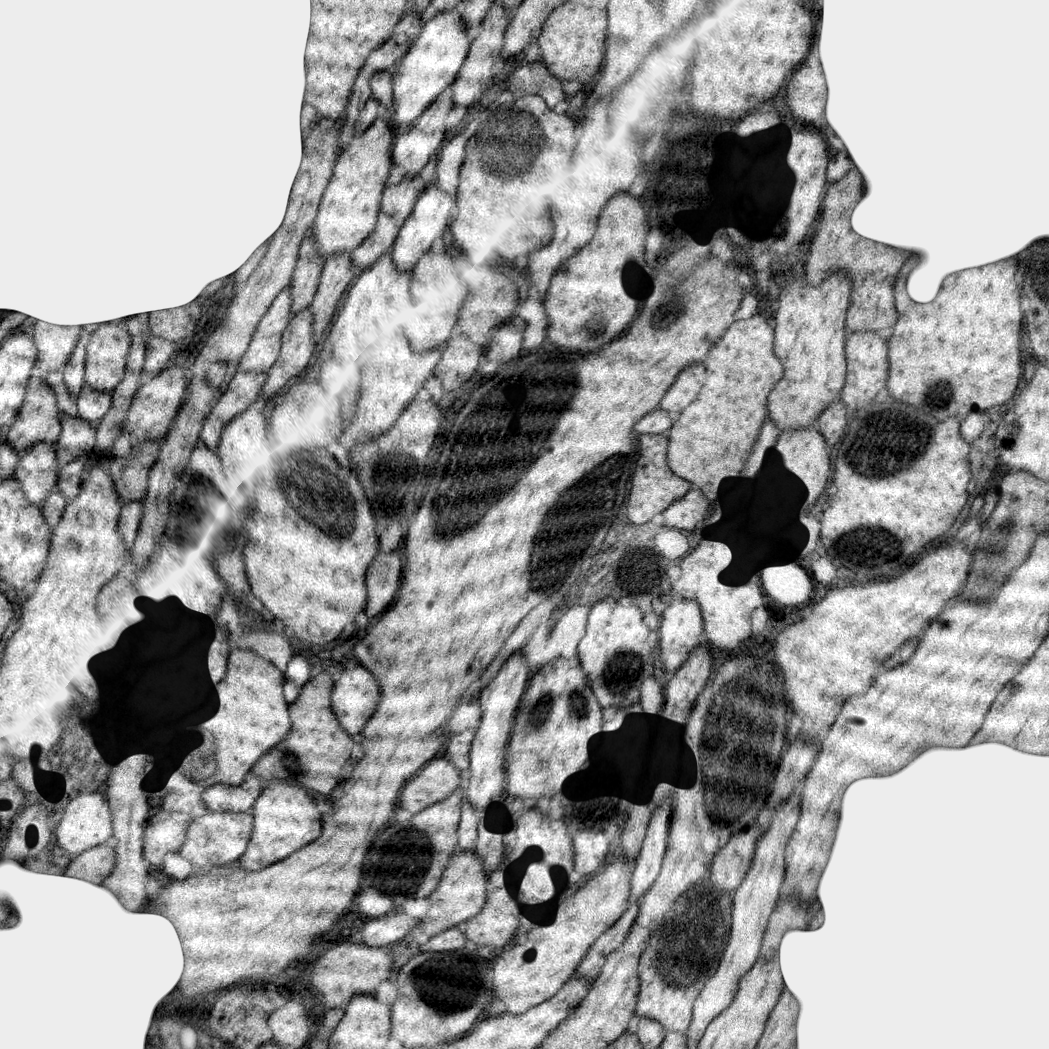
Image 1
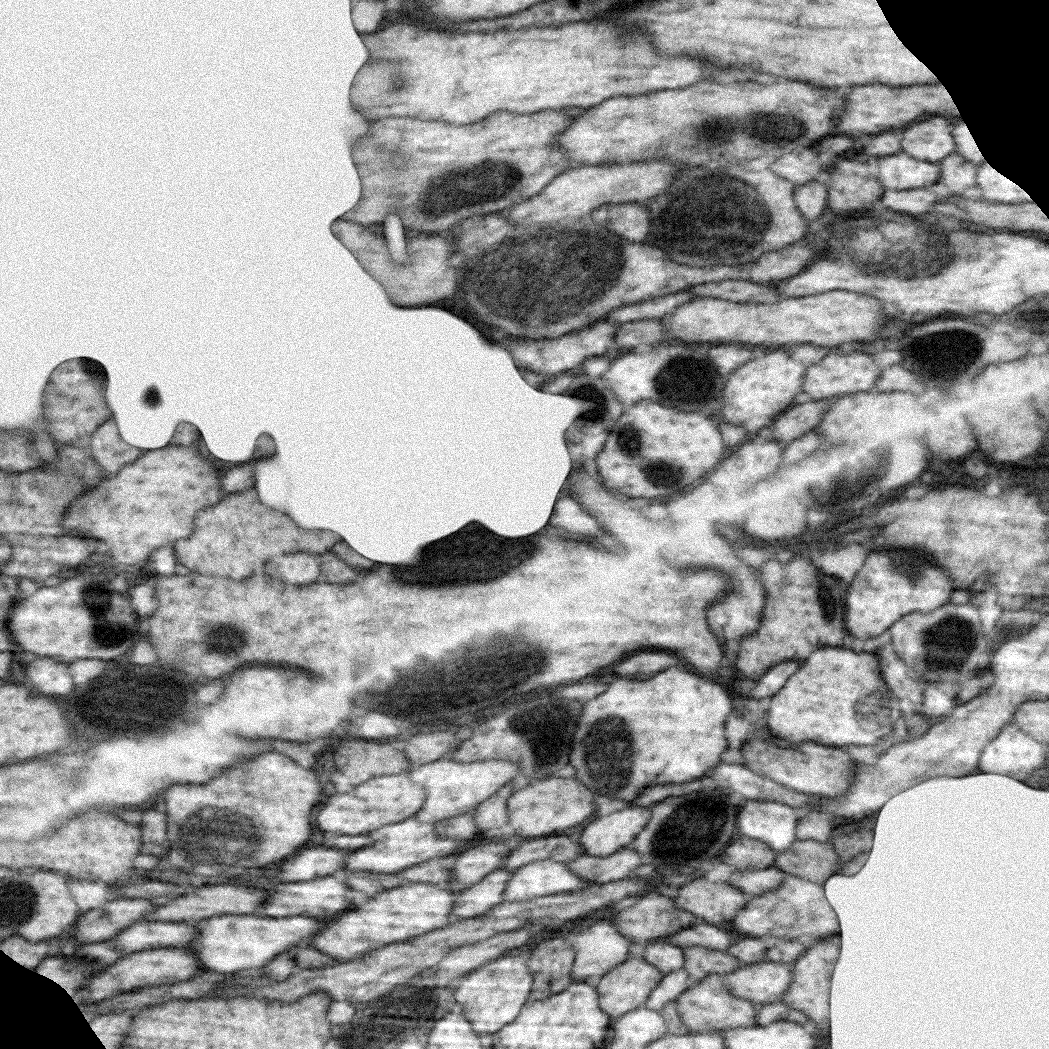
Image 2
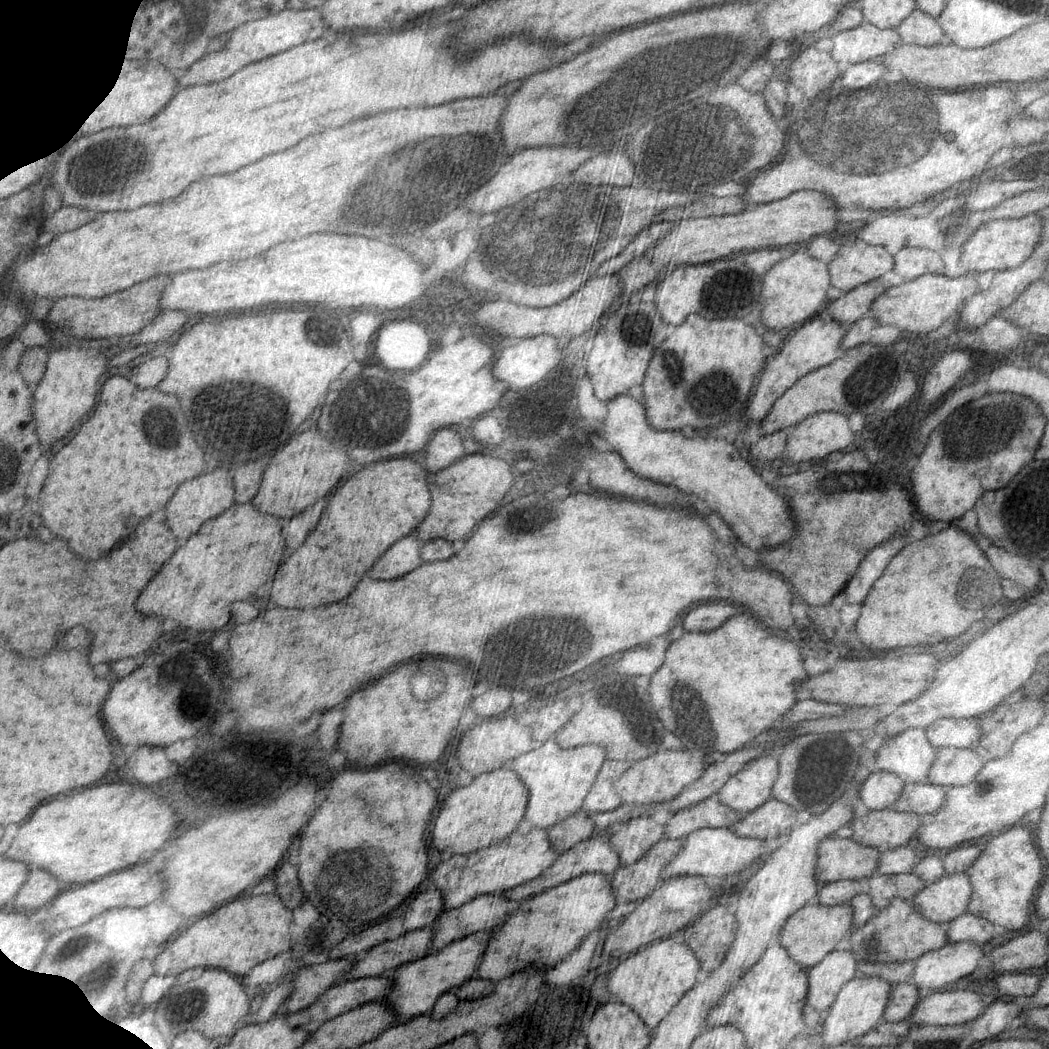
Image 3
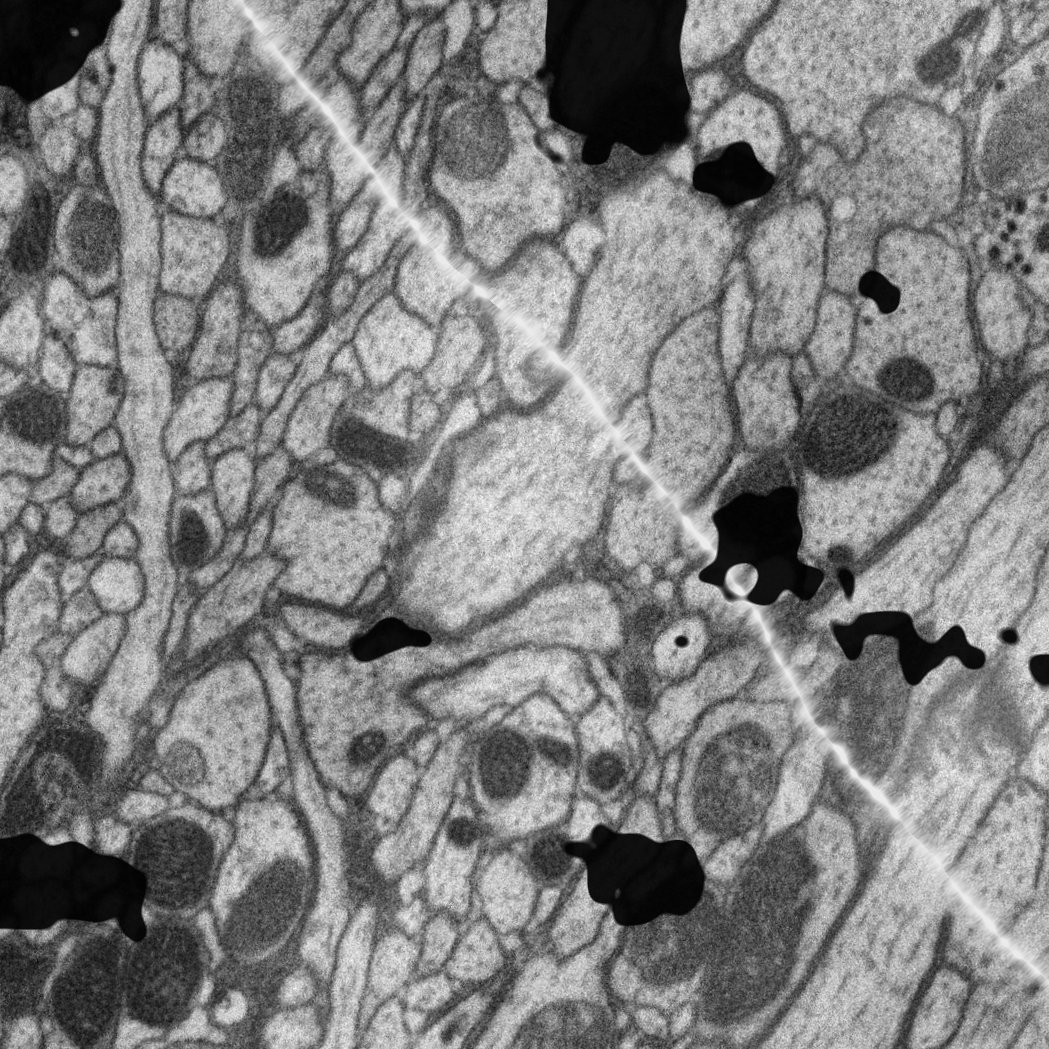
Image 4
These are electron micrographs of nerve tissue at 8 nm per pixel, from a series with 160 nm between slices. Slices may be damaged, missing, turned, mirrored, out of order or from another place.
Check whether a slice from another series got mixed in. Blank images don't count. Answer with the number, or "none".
none

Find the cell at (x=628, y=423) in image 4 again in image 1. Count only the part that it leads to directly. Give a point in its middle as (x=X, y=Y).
(x=687, y=388)

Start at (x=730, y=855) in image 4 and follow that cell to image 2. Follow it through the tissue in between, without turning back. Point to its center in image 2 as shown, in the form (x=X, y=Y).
(x=634, y=221)

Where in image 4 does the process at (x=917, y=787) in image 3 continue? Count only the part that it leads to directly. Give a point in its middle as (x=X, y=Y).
(x=76, y=572)

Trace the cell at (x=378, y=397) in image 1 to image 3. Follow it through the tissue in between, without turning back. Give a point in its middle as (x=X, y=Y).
(x=557, y=779)

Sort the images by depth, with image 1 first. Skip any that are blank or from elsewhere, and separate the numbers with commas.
1, 2, 3, 4

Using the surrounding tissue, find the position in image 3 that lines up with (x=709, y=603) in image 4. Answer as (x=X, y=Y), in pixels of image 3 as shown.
(x=459, y=393)

